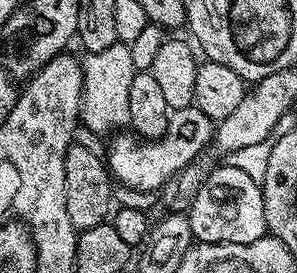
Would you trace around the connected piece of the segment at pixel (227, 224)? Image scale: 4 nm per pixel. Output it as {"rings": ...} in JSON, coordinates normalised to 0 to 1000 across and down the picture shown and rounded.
{"rings":[[[768,601],[710,615],[653,725],[633,736],[633,791],[646,817],[657,886],[687,897],[764,897],[768,890],[862,890],[862,875],[899,864],[889,802],[889,729],[879,674],[848,663],[822,626]]]}

